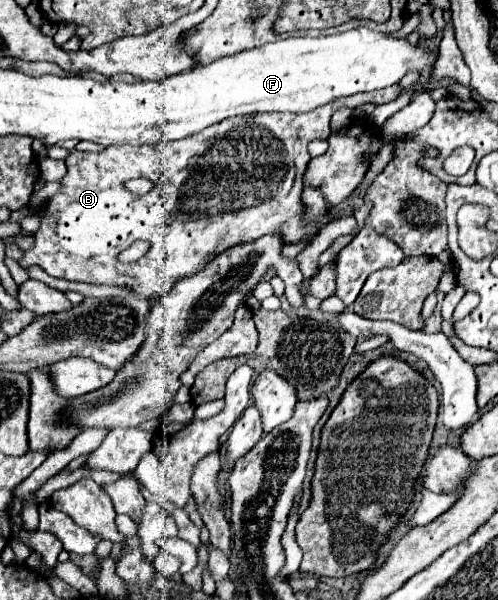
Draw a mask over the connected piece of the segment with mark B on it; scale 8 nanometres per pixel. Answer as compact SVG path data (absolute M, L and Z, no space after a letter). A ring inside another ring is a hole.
M386 88L370 94L340 98L306 114L258 112L250 116L226 118L220 124L208 126L206 130L176 142L158 142L148 146L110 146L100 154L72 150L66 158L68 172L60 180L62 188L44 206L44 216L40 228L34 234L34 244L24 252L18 264L24 270L30 266L40 266L54 278L126 286L138 292L142 298L162 298L162 294L170 294L178 278L198 274L198 270L204 270L214 256L222 254L222 250L228 250L230 246L254 242L266 234L276 232L282 236L284 244L300 244L302 240L310 242L320 232L320 228L338 218L334 214L324 214L320 220L304 222L302 218L306 204L302 202L302 196L290 196L294 180L296 192L302 192L300 178L308 166L306 146L310 144L310 138L330 136L330 116L338 108L356 108L364 102L388 102L396 96L400 96L400 88ZM130 178L150 178L154 188L146 196L136 196L124 188L124 182ZM136 240L148 240L150 250L136 262L120 262L118 254Z

